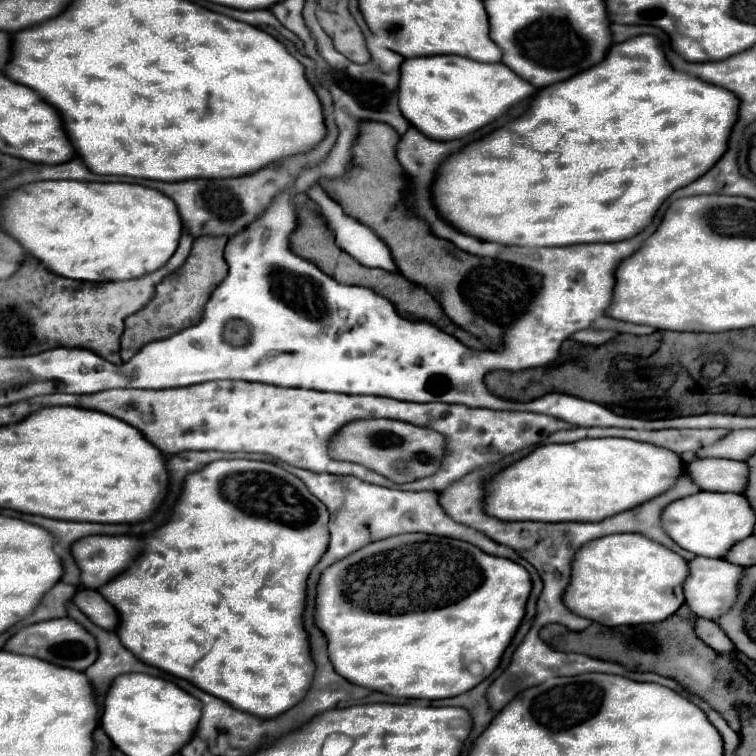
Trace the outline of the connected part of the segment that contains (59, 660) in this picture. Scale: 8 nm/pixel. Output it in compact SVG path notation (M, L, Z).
M58 618L58 620L48 620L48 622L26 626L24 630L20 630L16 636L12 636L6 642L6 650L14 652L14 654L36 656L36 658L42 658L46 662L74 668L80 672L84 672L88 666L92 666L98 658L96 638L84 626L74 622L72 618Z

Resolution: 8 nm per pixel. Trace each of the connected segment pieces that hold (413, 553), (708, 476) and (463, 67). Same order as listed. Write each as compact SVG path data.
M400 534L388 540L372 542L364 546L362 550L354 552L352 556L348 556L346 560L340 560L324 570L320 584L318 584L318 596L316 596L316 624L328 638L328 656L336 672L344 676L346 680L350 680L352 684L378 690L390 696L398 696L398 698L428 698L428 700L452 698L452 696L472 690L476 684L480 684L484 678L488 678L498 668L504 650L510 646L526 614L526 602L528 602L530 590L532 590L532 580L530 580L528 570L508 558L490 556L482 552L480 548L468 542L462 542L462 540L440 538L440 536L430 536L430 534Z
M698 458L686 466L686 472L702 490L744 494L748 486L750 468L746 462Z
M462 56L404 60L400 72L400 112L414 128L438 142L464 138L498 120L512 106L538 92L536 86L516 76L504 64L480 64L464 60Z

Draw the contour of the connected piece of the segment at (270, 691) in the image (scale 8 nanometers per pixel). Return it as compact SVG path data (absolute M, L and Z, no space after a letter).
M216 460L208 466L204 466L200 472L194 472L186 478L182 498L176 504L176 512L172 520L158 528L144 544L144 552L138 556L136 564L124 572L124 576L118 576L112 580L112 584L106 584L100 588L100 594L106 596L110 604L116 604L116 610L120 612L120 642L134 652L136 658L142 658L146 664L152 664L164 672L170 672L178 678L184 678L204 692L232 704L236 710L248 712L258 718L276 718L284 714L286 710L294 708L302 696L306 694L312 674L316 670L316 664L310 654L310 640L308 632L304 630L302 614L306 606L306 582L312 572L312 568L320 562L320 558L326 554L330 540L328 532L328 510L326 506L308 492L308 488L290 472L276 464L268 462L256 462L256 460Z

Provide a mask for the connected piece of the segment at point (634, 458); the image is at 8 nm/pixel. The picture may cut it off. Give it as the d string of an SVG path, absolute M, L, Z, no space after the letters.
M586 438L572 444L546 444L496 474L488 512L500 520L600 522L668 492L682 474L684 462L676 452L646 442Z

